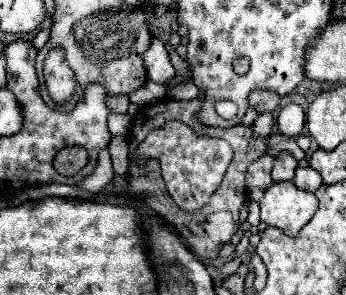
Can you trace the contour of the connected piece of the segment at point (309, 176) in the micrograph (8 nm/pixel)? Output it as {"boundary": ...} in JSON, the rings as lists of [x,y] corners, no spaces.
{"boundary":[[[310,165],[308,167],[298,167],[296,177],[294,177],[294,185],[304,189],[304,191],[316,191],[322,185],[322,177]]]}

